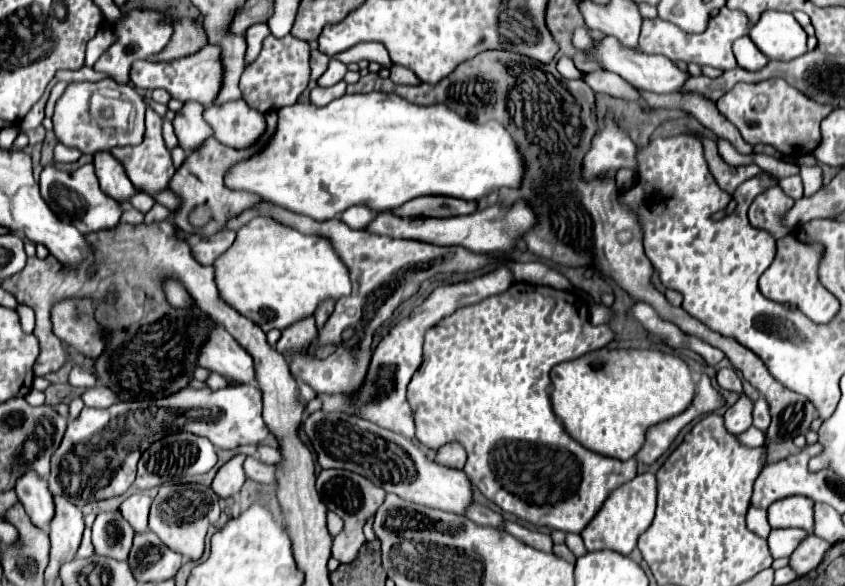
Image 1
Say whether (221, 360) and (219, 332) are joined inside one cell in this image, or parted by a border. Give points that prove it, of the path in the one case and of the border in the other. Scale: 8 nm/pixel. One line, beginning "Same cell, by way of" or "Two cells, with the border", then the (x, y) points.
Same cell, by way of (224, 347)

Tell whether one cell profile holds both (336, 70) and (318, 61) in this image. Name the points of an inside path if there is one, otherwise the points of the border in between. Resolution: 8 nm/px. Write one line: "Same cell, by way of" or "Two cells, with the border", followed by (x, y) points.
Two cells, with the border (316, 84), (318, 78), (328, 69), (331, 57)

